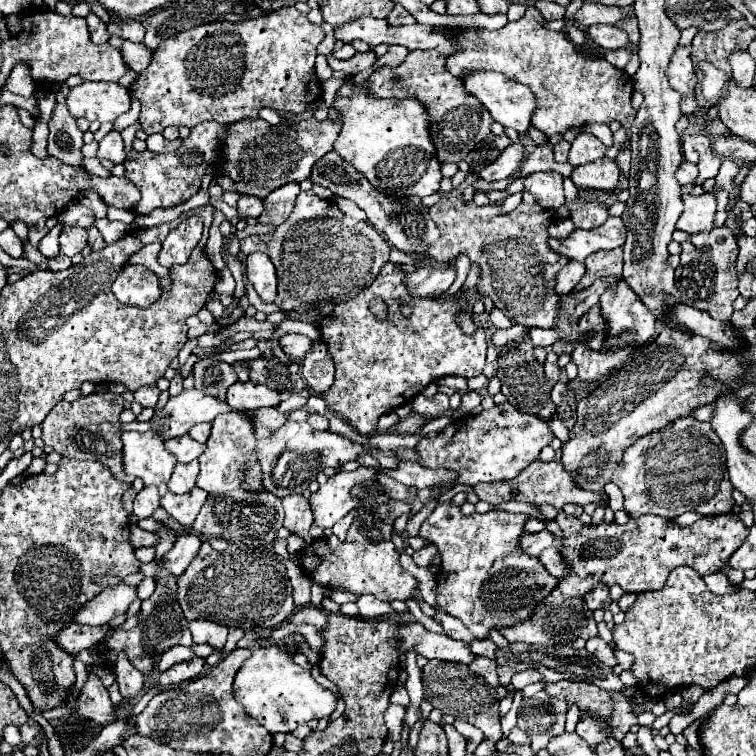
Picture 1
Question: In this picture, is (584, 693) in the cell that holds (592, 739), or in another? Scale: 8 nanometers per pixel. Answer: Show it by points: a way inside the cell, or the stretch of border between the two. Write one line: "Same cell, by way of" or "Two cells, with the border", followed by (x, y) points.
Two cells, with the border (582, 712), (589, 712), (591, 715), (596, 716), (596, 718), (601, 718), (606, 721), (606, 738)

